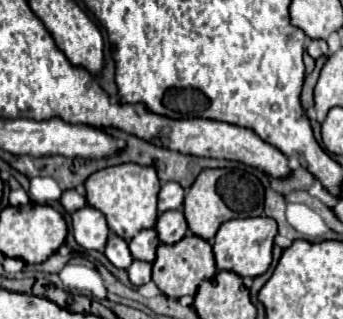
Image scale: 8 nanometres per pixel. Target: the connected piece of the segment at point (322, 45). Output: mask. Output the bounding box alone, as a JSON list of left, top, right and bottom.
[307,40,327,58]

